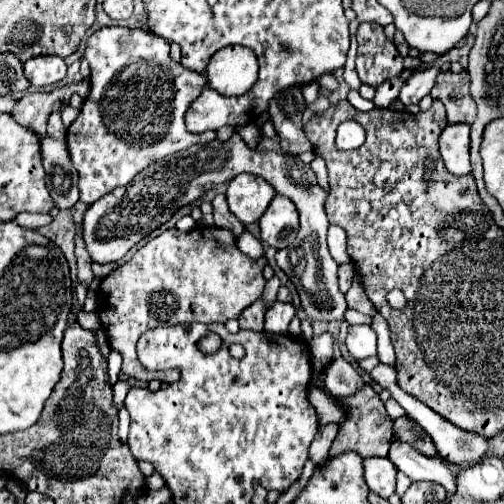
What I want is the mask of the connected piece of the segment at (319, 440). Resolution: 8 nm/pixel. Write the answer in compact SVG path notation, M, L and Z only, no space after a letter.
M327 423L327 425L323 425L323 427L319 429L317 437L313 439L313 443L311 443L311 447L309 447L309 457L311 457L317 465L321 465L321 463L327 461L327 451L329 451L333 439L337 437L337 433L339 433L339 423Z

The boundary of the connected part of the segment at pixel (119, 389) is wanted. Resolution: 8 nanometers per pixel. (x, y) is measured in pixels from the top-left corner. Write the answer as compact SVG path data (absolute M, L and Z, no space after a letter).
M119 379L119 381L113 385L113 393L115 393L115 405L117 405L117 409L123 405L125 395L127 395L129 389L131 389L131 385L129 385L127 379Z

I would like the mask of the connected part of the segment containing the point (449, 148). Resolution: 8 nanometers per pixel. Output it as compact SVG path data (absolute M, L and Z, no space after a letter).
M455 123L447 125L439 135L439 153L445 167L453 175L471 173L469 167L469 125Z

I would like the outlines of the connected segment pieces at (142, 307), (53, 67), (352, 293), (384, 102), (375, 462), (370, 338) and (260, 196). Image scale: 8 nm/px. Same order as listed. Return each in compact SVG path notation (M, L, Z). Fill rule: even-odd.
M195 227L189 233L183 233L179 229L167 229L159 237L151 239L147 245L143 245L131 261L123 263L115 273L105 277L101 281L99 289L99 319L109 335L109 345L117 349L123 355L123 373L137 379L137 381L167 381L173 383L179 377L177 369L167 371L149 371L145 369L135 353L135 343L141 337L141 333L163 327L163 325L177 325L177 323L225 323L227 319L237 319L239 313L249 307L253 301L257 301L265 289L263 279L263 267L267 265L267 257L251 259L237 247L237 239L231 231L225 231L221 227Z
M33 57L25 61L25 77L31 85L55 85L65 77L65 61L61 57Z
M351 261L351 267L353 267L353 283L351 283L351 289L345 294L348 307L364 315L373 316L377 311L373 303L367 297L367 293L365 293L363 279L359 277L359 269L357 269L357 265L355 265L353 261Z
M395 77L395 79L387 79L383 85L377 87L377 95L373 99L373 103L381 109L387 109L397 97L399 97L399 89L403 87L403 79L401 77Z
M375 457L375 459L365 459L365 481L371 491L375 491L381 497L391 497L395 493L395 475L397 469L387 457Z
M351 325L345 345L355 361L377 355L377 335L369 325Z
M251 173L237 175L227 189L229 209L241 223L259 221L273 197L275 189L263 177Z

